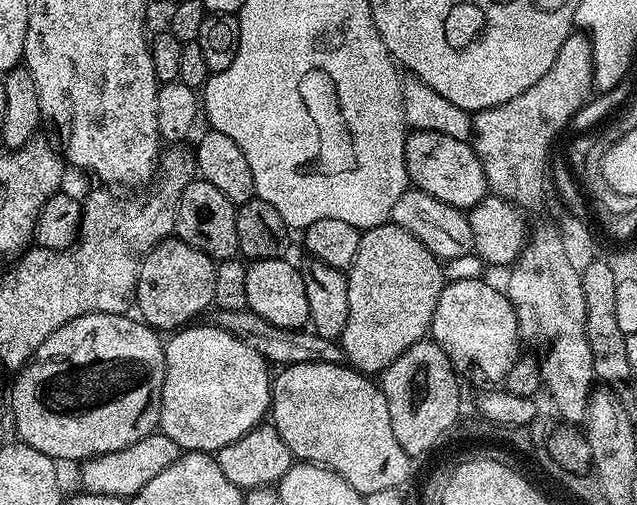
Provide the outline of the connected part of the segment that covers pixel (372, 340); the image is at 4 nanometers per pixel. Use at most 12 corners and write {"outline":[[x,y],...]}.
{"outline":[[389,223],[361,232],[338,338],[383,374],[429,336],[444,265]]}

